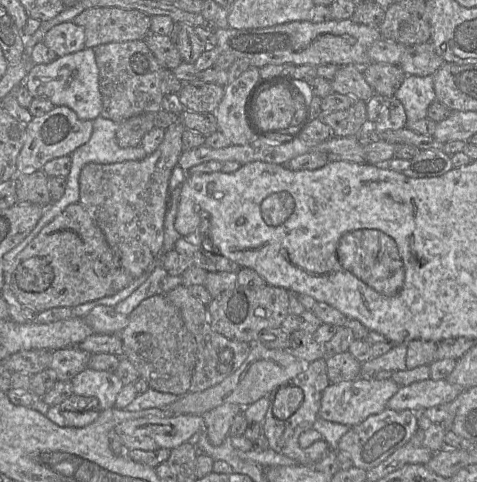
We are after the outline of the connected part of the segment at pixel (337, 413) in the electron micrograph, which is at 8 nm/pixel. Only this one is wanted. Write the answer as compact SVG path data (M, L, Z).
M364 376L335 384L330 383L323 391L318 416L327 421L350 427L358 425L369 416L385 410L388 401L398 391L399 387L392 378L377 380L373 377Z

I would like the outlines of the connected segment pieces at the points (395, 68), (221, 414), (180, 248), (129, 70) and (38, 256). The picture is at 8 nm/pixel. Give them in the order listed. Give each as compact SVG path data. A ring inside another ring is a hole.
M371 62L362 69L374 93L383 97L394 96L406 77L399 65Z
M227 403L218 406L202 415L204 430L209 442L219 446L230 433L230 427L234 417L243 412L238 404Z
M185 238L178 239L174 248L178 253L189 256L194 265L207 272L235 272L241 268L236 262L221 255L210 239L203 239L202 247L197 247Z
M145 40L111 42L94 49L99 68L99 86L102 97L100 116L120 123L143 113L157 113L162 110L162 72L159 64Z
M78 202L67 206L16 256L11 265L10 289L21 306L39 313L56 307L72 308L112 296L133 280L121 266L98 225Z

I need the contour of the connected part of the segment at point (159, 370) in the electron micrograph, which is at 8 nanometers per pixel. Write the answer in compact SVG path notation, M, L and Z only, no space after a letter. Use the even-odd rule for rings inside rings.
M157 293L143 300L128 316L128 323L120 333L123 356L137 369L140 377L156 391L182 396L189 392L191 379L196 364L197 344L194 336L187 329L179 310L166 298Z

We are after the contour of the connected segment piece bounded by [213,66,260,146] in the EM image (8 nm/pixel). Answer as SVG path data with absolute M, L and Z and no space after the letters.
M250 66L224 86L223 98L213 114L218 130L230 145L242 146L254 139L245 120L245 108L251 92L259 82L259 68Z

